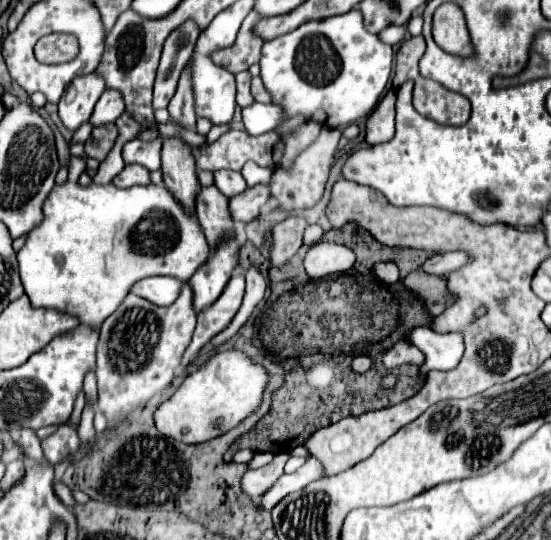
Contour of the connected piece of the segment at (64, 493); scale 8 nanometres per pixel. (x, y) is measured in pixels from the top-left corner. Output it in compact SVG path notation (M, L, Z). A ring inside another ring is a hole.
M56 481L54 484L54 490L59 499L66 505L74 507L76 502L72 496L71 490L63 484L61 481Z

